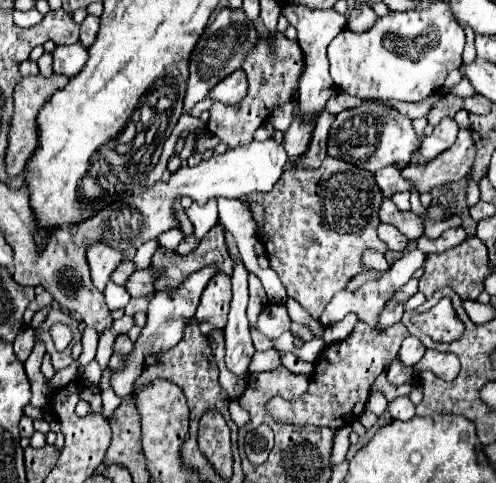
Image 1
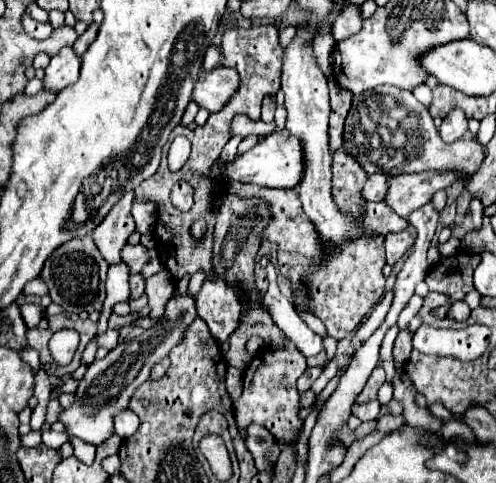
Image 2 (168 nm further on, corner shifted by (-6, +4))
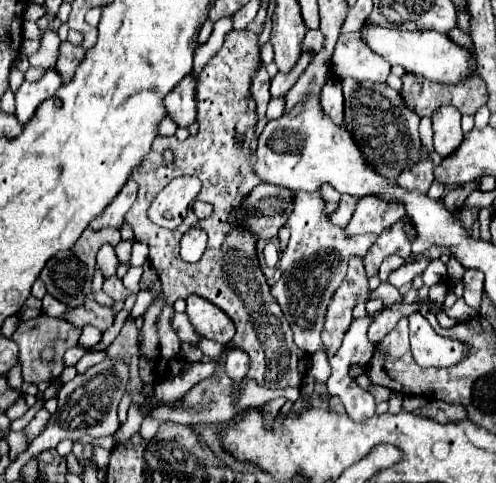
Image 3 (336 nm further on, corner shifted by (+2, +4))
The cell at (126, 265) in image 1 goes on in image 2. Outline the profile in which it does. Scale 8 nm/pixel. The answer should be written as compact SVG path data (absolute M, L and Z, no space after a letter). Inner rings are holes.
M126 244L124 246L124 250L122 250L122 260L128 264L128 268L130 268L130 274L138 274L152 258L156 258L158 256L158 252L156 252L156 248L146 248L146 246L142 246L142 244L136 244L136 246L130 246L130 244Z

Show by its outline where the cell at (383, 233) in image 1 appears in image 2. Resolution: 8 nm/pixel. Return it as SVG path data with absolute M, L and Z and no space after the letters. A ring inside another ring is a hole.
M408 226L402 232L388 234L386 236L386 262L394 266L400 258L404 258L404 254L412 248L414 242L416 242L416 230L412 226Z

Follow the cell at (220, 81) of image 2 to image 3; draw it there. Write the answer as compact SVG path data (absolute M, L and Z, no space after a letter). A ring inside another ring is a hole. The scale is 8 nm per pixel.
M186 76L166 98L164 108L178 128L188 128L196 120L196 78Z

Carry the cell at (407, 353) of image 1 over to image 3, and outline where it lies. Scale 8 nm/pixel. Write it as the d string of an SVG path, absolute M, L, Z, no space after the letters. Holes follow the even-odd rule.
M412 312L408 320L412 354L422 368L448 368L466 356L462 342L438 336L420 312Z

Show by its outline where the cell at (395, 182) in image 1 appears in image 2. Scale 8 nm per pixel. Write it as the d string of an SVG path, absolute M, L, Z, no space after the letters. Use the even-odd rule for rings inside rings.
M378 172L378 174L372 174L368 176L368 182L364 186L364 198L368 202L378 202L378 200L384 200L386 196L386 190L388 190L388 174L386 172Z

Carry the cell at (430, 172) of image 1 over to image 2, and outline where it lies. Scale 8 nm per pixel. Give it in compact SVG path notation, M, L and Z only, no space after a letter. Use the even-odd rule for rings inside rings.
M432 170L392 176L388 180L390 188L386 194L386 202L398 216L408 218L412 210L430 202L438 190L446 190L458 178L464 176L450 174L450 172L432 172Z

